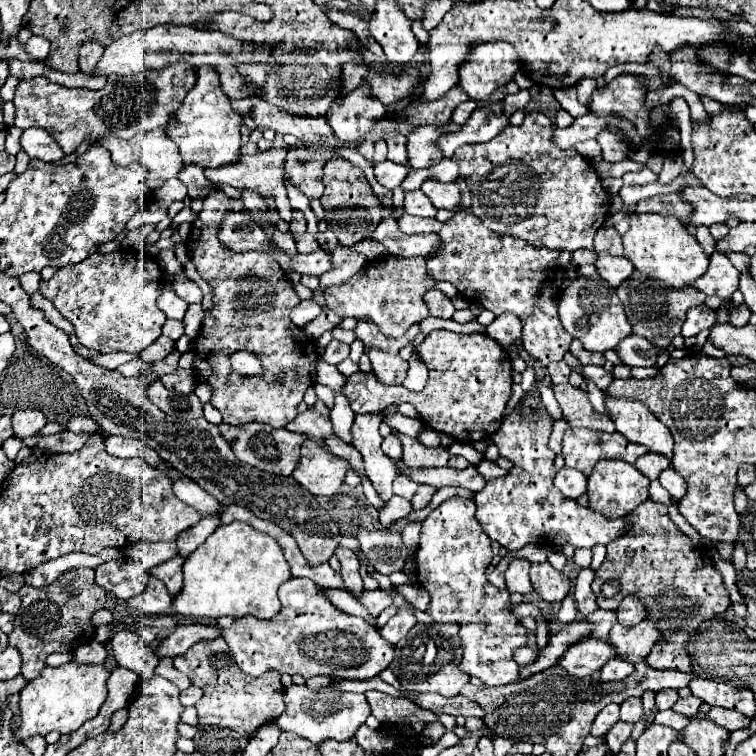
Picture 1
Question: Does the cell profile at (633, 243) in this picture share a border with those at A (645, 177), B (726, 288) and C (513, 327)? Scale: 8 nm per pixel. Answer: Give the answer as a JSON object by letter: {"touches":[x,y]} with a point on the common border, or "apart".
{"A":"apart","B":{"touches":[704,271]},"C":"apart"}

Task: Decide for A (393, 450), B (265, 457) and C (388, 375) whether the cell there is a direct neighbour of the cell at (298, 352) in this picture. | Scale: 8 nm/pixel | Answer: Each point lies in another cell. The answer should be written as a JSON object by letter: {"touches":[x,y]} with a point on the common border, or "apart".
{"A":"apart","B":{"touches":[254,422]},"C":"apart"}

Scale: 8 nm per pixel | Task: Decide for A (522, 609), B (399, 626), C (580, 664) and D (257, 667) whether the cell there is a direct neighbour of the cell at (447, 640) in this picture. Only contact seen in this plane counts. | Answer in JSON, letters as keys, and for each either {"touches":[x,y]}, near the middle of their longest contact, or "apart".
{"A":"apart","B":{"touches":[407,633]},"C":"apart","D":{"touches":[393,656]}}

